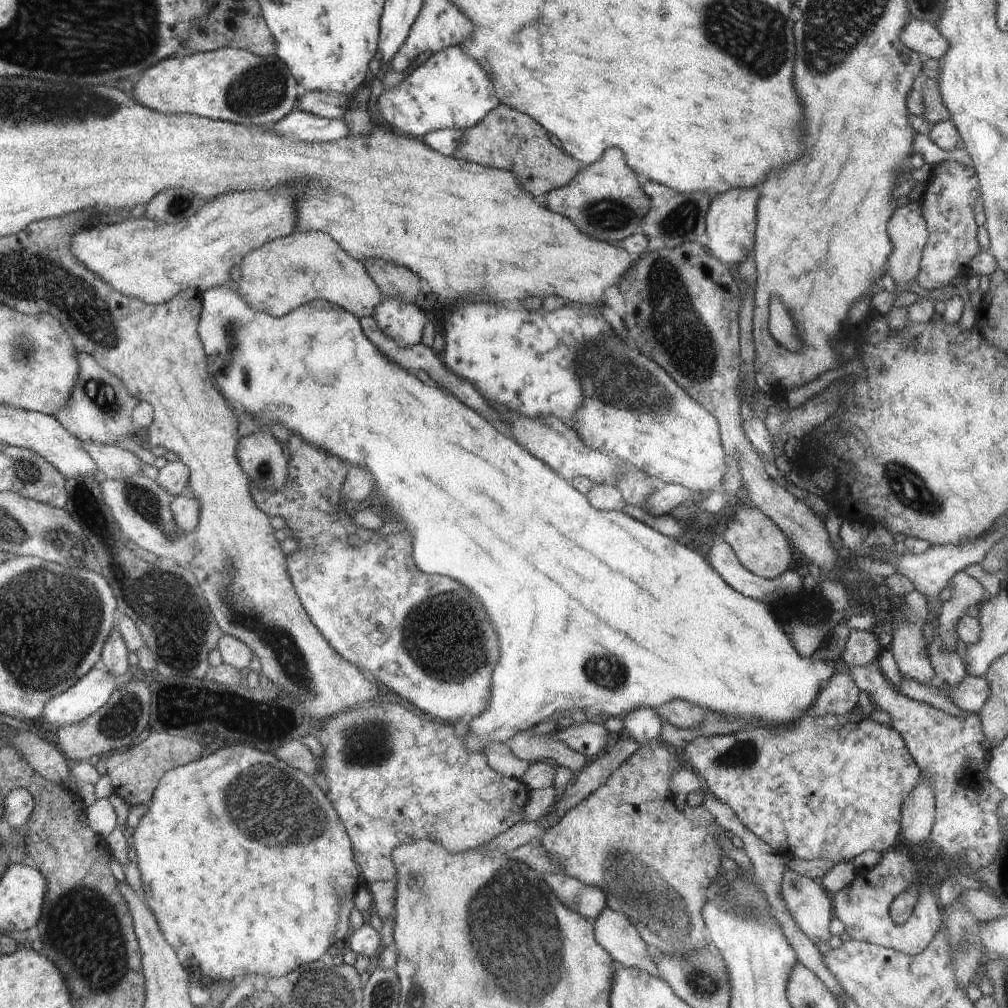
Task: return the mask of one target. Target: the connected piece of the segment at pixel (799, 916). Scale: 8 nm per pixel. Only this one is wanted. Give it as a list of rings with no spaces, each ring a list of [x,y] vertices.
[[[786,869],[780,892],[792,920],[798,924],[804,936],[816,948],[818,943],[828,944],[832,936],[828,929],[828,924],[833,918],[832,900],[826,894],[823,884]]]

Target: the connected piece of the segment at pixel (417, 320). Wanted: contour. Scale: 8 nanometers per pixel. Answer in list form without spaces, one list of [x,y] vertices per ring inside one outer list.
[[[391,297],[383,298],[373,316],[378,326],[400,346],[417,345],[427,323],[424,311],[412,303]]]

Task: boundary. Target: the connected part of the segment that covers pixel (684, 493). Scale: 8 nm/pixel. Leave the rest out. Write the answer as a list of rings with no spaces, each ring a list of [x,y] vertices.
[[[668,484],[663,489],[658,488],[643,504],[643,508],[654,517],[670,514],[672,508],[683,504],[695,504],[698,493],[691,491],[682,485]]]

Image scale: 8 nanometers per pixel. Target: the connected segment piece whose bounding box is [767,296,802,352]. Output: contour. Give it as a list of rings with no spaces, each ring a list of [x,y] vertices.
[[[771,296],[769,298],[769,317],[767,322],[767,328],[772,335],[772,338],[784,346],[786,350],[802,350],[802,342],[798,338],[798,332],[796,332],[796,324],[794,320],[790,318],[786,306],[778,300],[778,296]]]

